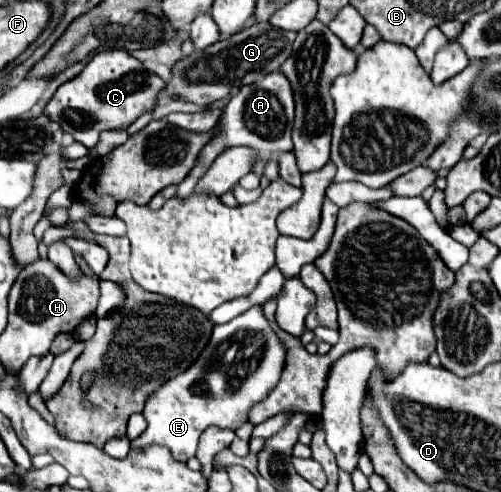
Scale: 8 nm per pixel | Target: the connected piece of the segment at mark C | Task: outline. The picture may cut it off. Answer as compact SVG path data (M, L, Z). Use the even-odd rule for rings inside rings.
M101 51L77 77L63 83L55 91L45 107L45 113L53 121L59 121L63 131L71 133L75 141L93 149L99 143L103 131L125 129L143 113L153 111L157 107L157 97L165 85L167 83L159 75L147 71L143 63L127 51Z

